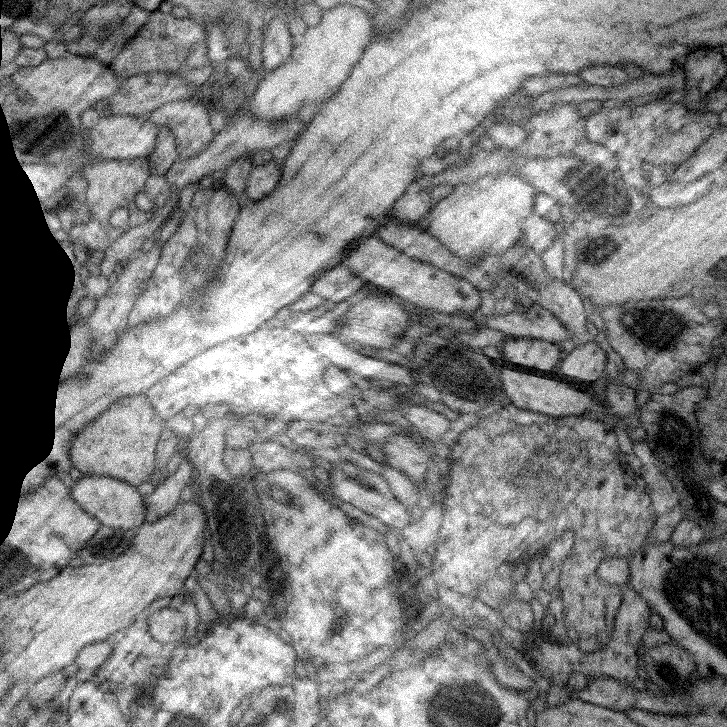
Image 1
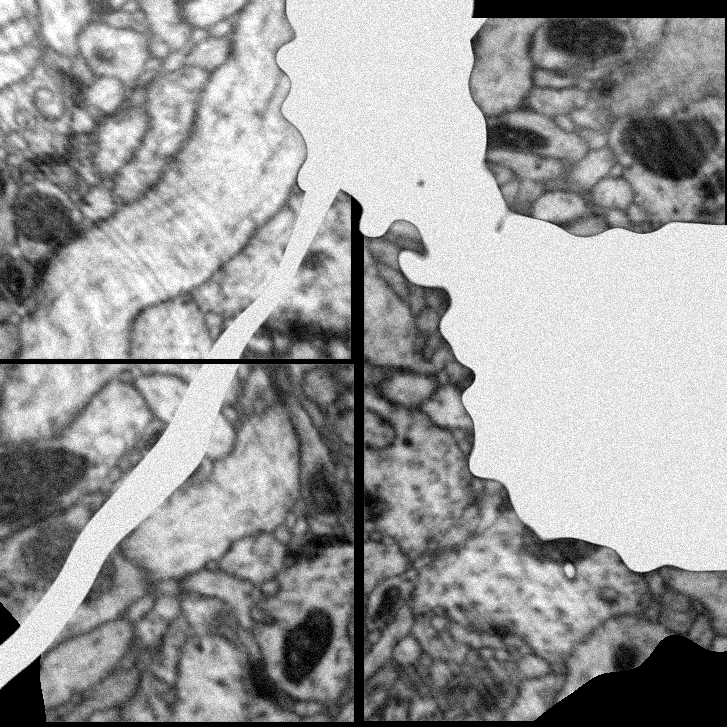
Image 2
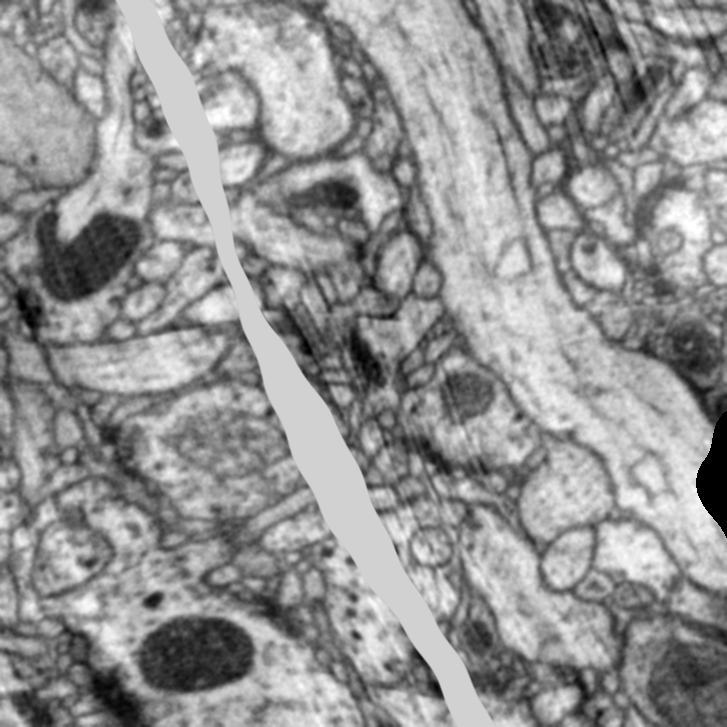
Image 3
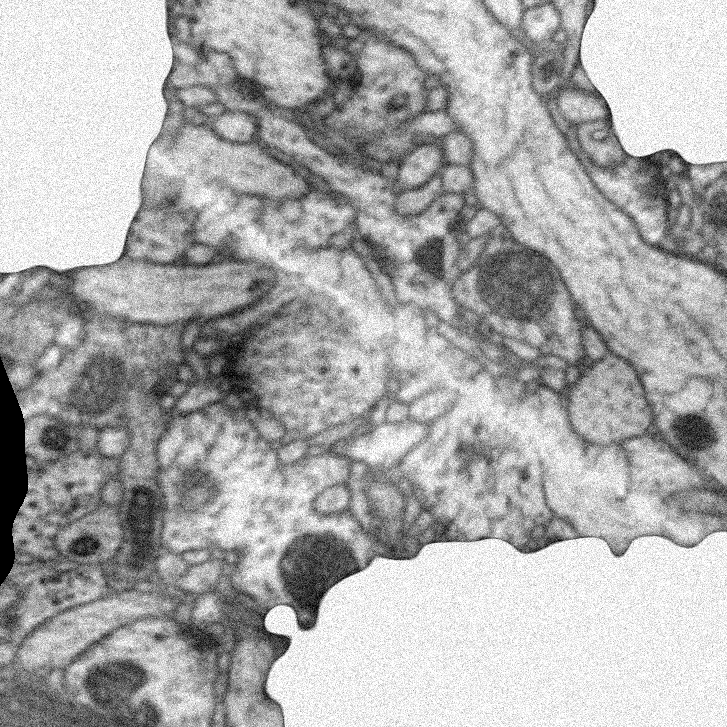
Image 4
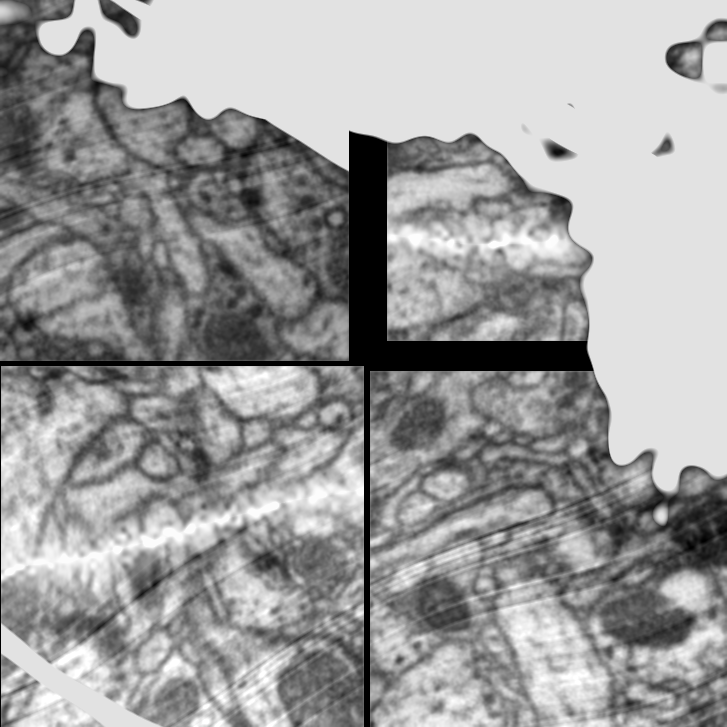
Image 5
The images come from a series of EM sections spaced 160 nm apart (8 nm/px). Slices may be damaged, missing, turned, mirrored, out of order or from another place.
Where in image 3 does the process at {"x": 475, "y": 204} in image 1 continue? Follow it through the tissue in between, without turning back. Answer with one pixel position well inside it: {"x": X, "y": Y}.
{"x": 287, "y": 53}

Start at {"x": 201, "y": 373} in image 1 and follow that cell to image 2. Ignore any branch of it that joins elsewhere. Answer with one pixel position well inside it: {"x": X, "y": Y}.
{"x": 319, "y": 276}

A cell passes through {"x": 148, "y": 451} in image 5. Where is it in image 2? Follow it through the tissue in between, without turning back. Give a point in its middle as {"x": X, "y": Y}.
{"x": 116, "y": 53}

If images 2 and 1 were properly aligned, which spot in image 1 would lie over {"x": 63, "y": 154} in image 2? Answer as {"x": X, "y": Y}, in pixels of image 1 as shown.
{"x": 118, "y": 241}

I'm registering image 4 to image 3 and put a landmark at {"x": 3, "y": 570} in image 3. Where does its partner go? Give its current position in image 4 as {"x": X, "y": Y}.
{"x": 133, "y": 518}

